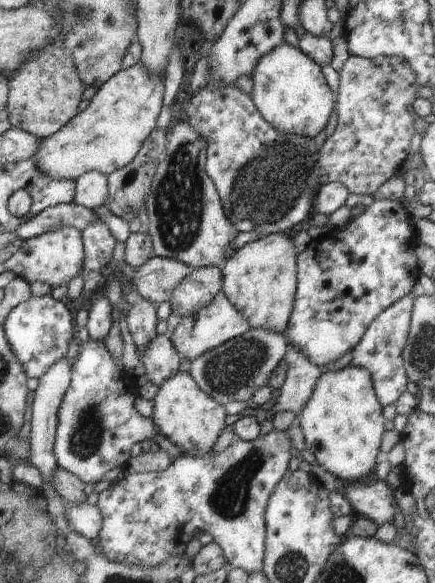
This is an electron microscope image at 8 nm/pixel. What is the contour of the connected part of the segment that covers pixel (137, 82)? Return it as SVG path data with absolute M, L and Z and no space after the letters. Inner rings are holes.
M140 63L120 70L106 83L103 83L84 111L76 114L60 131L38 142L33 158L35 167L51 178L71 180L75 183L89 171L99 171L110 175L132 163L146 138L153 132L156 119L160 115L164 95L164 79L150 76Z

